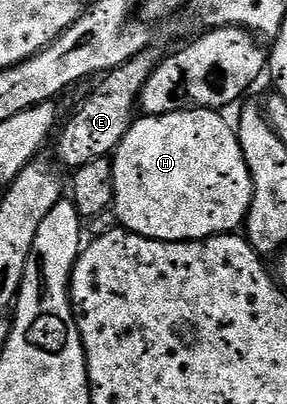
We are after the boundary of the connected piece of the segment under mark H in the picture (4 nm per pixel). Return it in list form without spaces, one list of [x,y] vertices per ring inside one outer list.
[[[190,107],[158,117],[141,115],[134,120],[127,131],[127,135],[119,143],[117,152],[112,154],[111,157],[113,178],[115,179],[112,212],[117,213],[118,219],[121,220],[118,221],[120,228],[128,229],[130,233],[137,233],[141,237],[155,239],[156,241],[205,241],[208,237],[232,234],[244,226],[245,217],[249,213],[251,199],[253,198],[253,180],[249,174],[241,145],[237,142],[234,126],[232,124],[228,125],[221,117],[224,116],[216,109]]]

